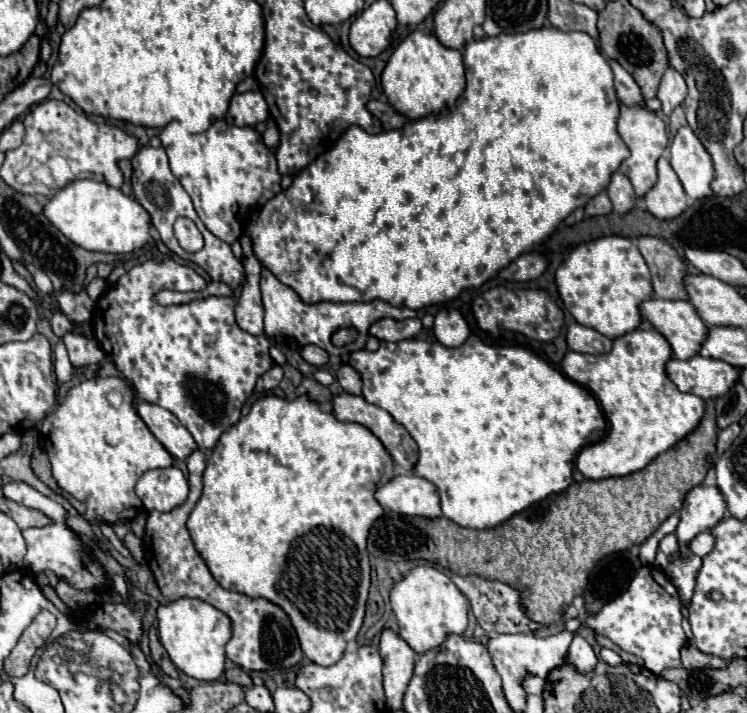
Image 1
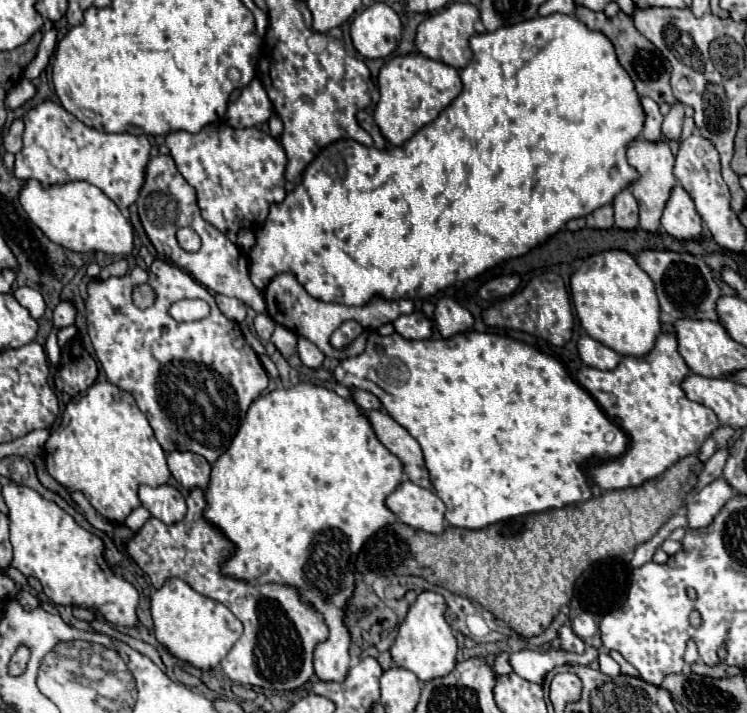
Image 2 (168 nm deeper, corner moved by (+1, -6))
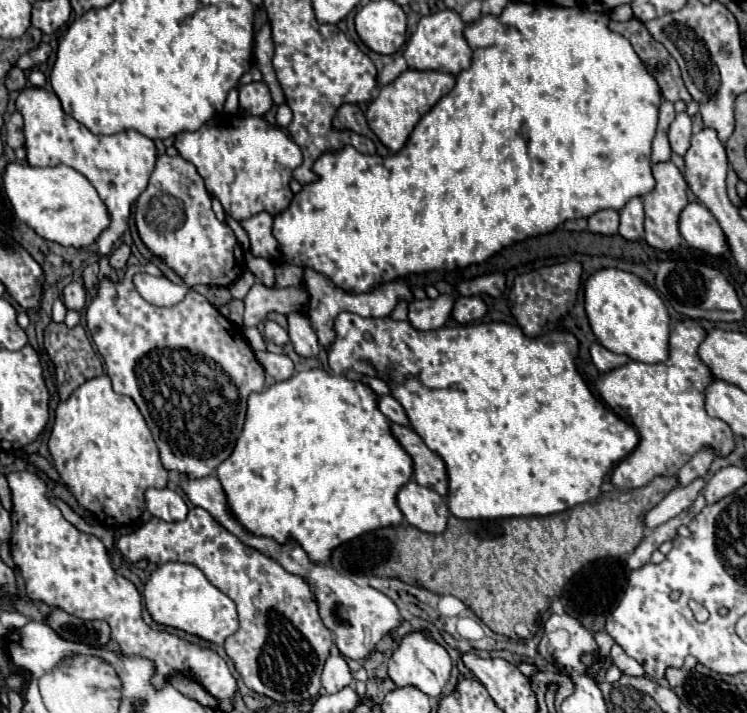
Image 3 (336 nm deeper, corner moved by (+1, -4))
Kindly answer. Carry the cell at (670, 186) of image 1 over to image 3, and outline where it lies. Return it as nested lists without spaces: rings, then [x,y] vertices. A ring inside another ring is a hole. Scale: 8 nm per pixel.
[[[689,203],[679,219],[679,231],[689,247],[699,249],[711,257],[727,257],[729,245],[717,219],[699,203]]]

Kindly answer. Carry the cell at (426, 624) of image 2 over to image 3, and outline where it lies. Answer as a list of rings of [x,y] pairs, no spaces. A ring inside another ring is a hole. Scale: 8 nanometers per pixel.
[[[425,633],[407,635],[395,649],[393,657],[389,659],[389,677],[393,679],[395,687],[411,685],[429,697],[441,697],[443,687],[449,681],[449,673],[451,673],[451,657],[447,649],[429,639]]]

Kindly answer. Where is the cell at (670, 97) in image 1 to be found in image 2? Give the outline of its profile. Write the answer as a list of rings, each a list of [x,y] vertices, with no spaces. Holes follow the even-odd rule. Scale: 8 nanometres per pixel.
[[[677,101],[675,105],[671,105],[671,111],[665,115],[665,119],[663,119],[663,127],[661,127],[661,131],[663,131],[663,135],[665,135],[665,139],[679,139],[679,135],[681,135],[681,125],[683,125],[683,105]]]

